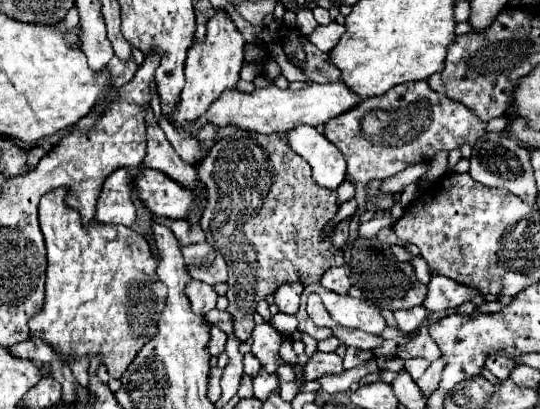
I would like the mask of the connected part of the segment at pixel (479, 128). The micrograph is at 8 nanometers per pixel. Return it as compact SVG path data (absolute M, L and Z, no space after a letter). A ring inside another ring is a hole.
M408 82L394 86L384 96L366 98L352 110L332 118L324 130L326 138L344 154L348 162L348 174L355 187L357 210L349 225L349 239L355 240L360 226L360 214L365 212L366 184L372 178L388 178L398 174L410 164L428 162L432 154L440 150L454 150L462 144L474 146L474 142L486 134L484 124L460 102L454 102L434 92L428 82Z

